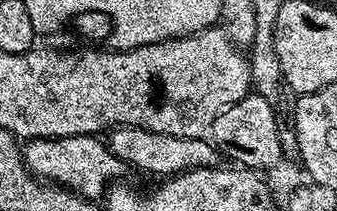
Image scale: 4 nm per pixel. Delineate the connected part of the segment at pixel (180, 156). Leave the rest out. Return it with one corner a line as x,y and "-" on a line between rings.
134,126
112,127
107,134
107,145
110,152
121,162
131,168
135,166
147,174
176,176
187,170
220,166
223,162
222,151
208,137
167,136
163,132
151,132
147,128
135,128

